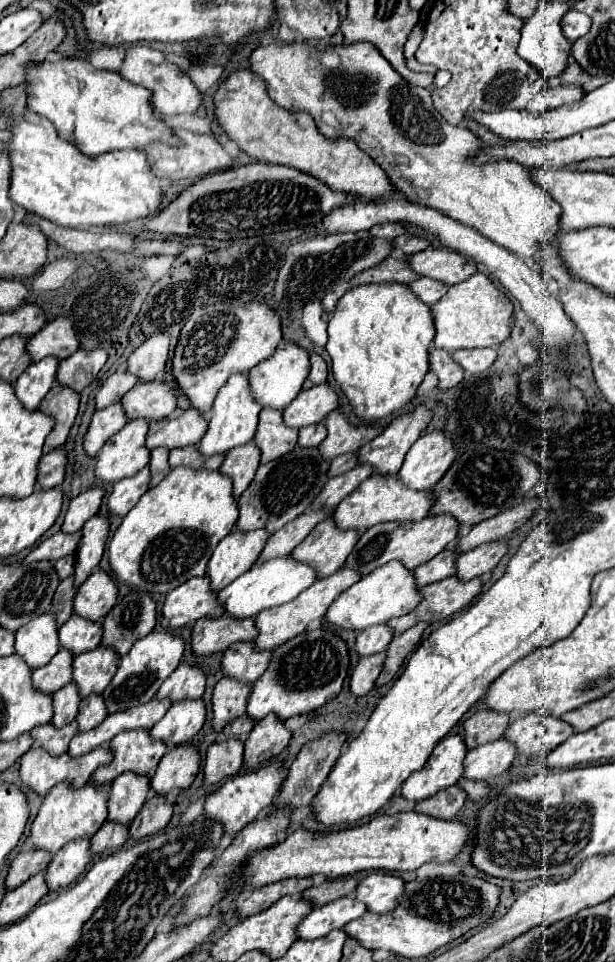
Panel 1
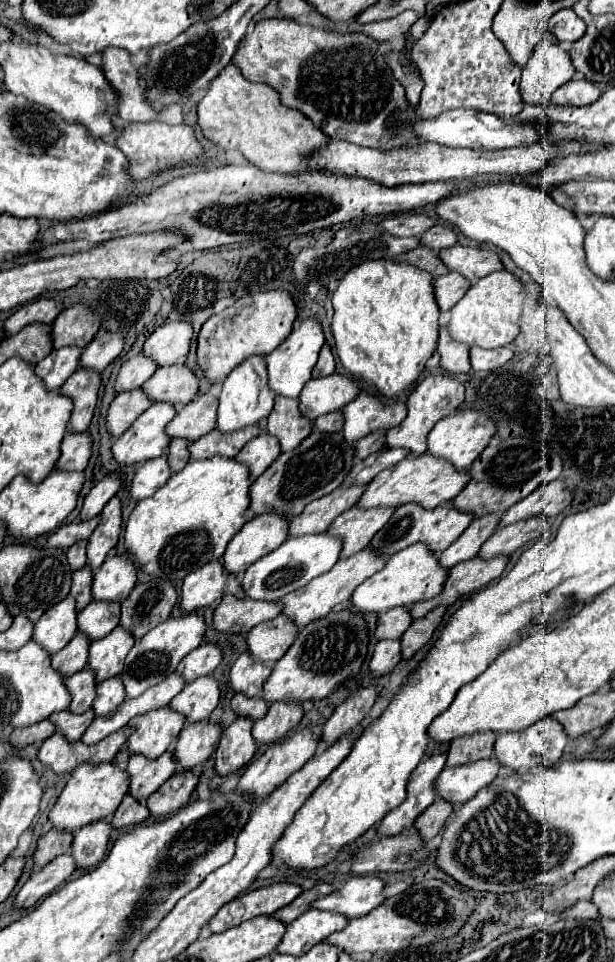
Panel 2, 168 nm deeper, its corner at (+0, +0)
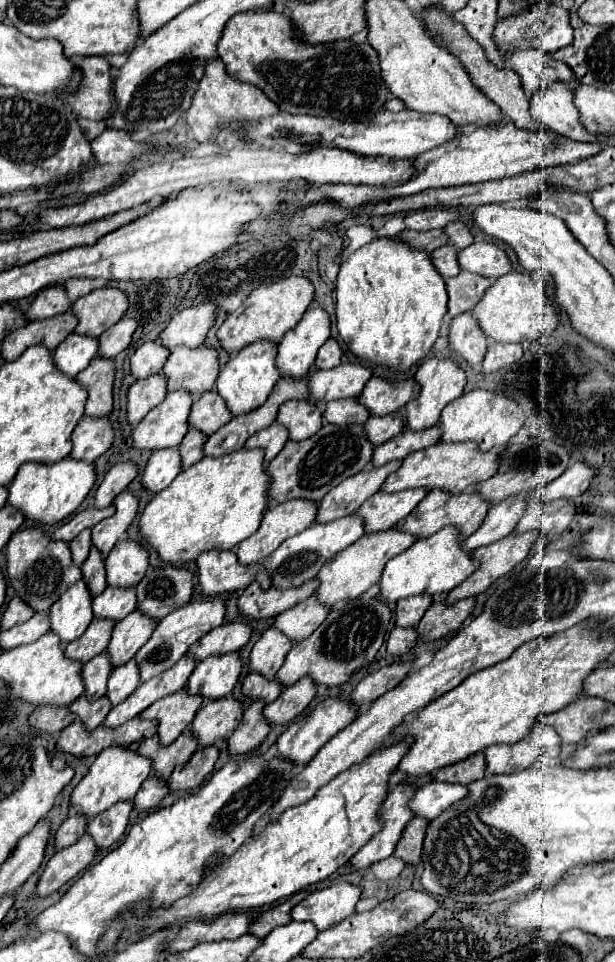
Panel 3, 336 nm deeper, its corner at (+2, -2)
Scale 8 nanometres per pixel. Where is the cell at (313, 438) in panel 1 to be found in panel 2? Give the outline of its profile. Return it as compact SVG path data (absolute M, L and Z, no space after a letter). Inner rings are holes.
M330 412L330 414L324 414L324 416L318 416L314 420L314 430L320 430L320 432L340 432L344 426L342 422L342 412Z

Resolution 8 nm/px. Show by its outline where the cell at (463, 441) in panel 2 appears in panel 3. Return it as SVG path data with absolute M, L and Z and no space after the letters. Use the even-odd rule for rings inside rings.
M472 390L468 394L462 394L452 404L448 404L438 420L440 428L440 442L476 442L478 450L490 452L490 450L504 450L510 438L518 434L518 430L524 424L524 412L520 406L504 394L488 392L488 390Z

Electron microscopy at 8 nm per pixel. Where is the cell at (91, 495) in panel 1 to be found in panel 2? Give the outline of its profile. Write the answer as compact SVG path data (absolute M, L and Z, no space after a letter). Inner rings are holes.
M108 474L104 480L100 480L90 490L90 494L86 496L84 506L80 510L80 518L82 520L90 520L90 518L98 516L102 512L102 508L108 504L108 500L118 492L118 488L120 488L120 478L118 476Z

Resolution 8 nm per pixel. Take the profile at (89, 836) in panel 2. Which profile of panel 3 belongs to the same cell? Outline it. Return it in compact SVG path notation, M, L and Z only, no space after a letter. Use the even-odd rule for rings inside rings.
M132 800L120 802L114 808L100 812L98 816L94 816L88 822L86 832L94 838L98 850L106 850L120 840L120 836L124 834L126 826L128 826L130 812L132 812Z

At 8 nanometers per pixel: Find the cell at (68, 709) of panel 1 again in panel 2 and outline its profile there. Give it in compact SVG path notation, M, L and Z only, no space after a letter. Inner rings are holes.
M84 668L84 670L68 676L66 686L72 694L72 702L70 702L68 710L74 714L82 714L82 712L90 710L90 706L94 702L94 694L96 694L94 672L90 668Z

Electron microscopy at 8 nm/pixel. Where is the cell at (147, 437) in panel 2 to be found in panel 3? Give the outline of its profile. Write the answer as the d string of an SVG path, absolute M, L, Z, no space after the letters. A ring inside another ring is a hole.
M170 392L162 404L152 408L142 422L132 428L132 448L162 450L176 448L188 432L192 398L188 392Z

